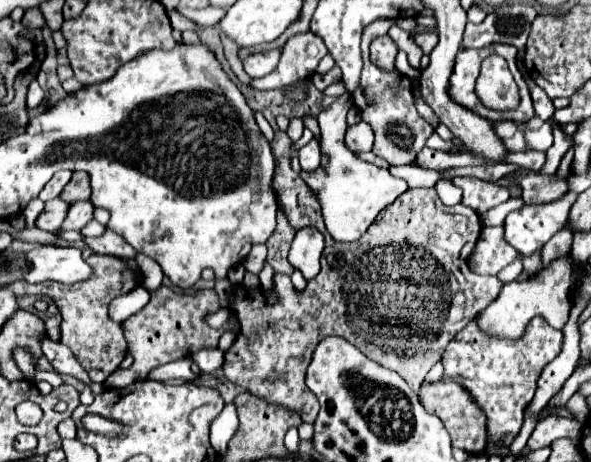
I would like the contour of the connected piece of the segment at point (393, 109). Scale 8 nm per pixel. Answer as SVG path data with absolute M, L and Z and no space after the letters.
M390 19L374 21L368 25L362 33L362 59L364 59L364 69L362 69L362 81L358 89L352 93L354 105L360 107L362 119L372 127L376 139L372 153L386 159L390 165L412 165L416 161L416 155L422 151L426 139L434 133L434 129L418 115L414 97L412 97L412 81L404 77L402 73L386 73L378 69L376 65L370 63L368 59L368 47L378 35L386 35L388 29L394 25Z

